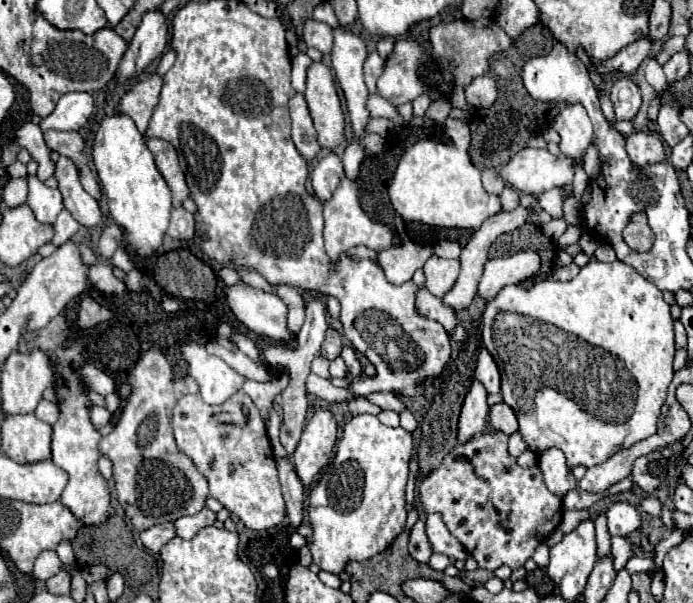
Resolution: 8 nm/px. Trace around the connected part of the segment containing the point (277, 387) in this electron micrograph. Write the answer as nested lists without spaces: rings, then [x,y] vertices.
[[[283,373],[274,382],[266,382],[266,384],[260,384],[253,380],[246,380],[242,386],[242,390],[246,394],[250,394],[250,398],[254,400],[254,404],[260,408],[262,412],[262,418],[266,420],[268,418],[268,408],[272,406],[272,400],[278,392],[282,392],[288,385],[289,376],[287,373]]]

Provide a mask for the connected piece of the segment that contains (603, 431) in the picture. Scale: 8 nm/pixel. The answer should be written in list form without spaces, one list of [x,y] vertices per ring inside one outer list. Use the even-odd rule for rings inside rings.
[[[614,260],[610,264],[604,262],[590,262],[588,266],[584,266],[580,270],[580,274],[572,280],[572,282],[558,282],[558,280],[540,280],[536,282],[530,290],[520,288],[520,286],[506,286],[502,288],[496,298],[488,300],[484,310],[482,310],[482,342],[488,348],[488,352],[494,356],[500,374],[502,374],[502,398],[508,406],[512,406],[512,410],[516,410],[518,416],[518,424],[520,424],[520,434],[524,436],[524,440],[528,442],[528,448],[532,452],[542,452],[548,450],[552,446],[560,448],[566,454],[568,466],[574,468],[578,464],[584,466],[596,466],[600,462],[604,462],[608,456],[612,456],[616,450],[628,448],[648,436],[652,436],[656,432],[656,422],[660,416],[660,408],[666,400],[666,390],[668,384],[672,382],[674,376],[674,368],[672,368],[672,360],[674,360],[674,330],[672,330],[672,316],[670,316],[670,306],[662,300],[662,292],[642,274],[638,274],[632,266]],[[524,328],[524,354],[520,354],[520,330]]]

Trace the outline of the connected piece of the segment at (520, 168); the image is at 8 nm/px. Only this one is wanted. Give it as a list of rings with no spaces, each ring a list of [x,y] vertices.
[[[524,148],[500,168],[500,176],[520,192],[542,194],[544,190],[572,184],[578,164],[582,162],[566,154],[554,156],[546,148]]]

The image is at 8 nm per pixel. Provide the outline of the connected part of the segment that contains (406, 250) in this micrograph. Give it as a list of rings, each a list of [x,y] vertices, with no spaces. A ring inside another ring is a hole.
[[[404,244],[404,246],[390,246],[386,250],[378,252],[378,264],[382,266],[388,282],[402,284],[412,278],[412,274],[426,264],[426,260],[432,256],[430,246],[418,246],[418,244]]]

